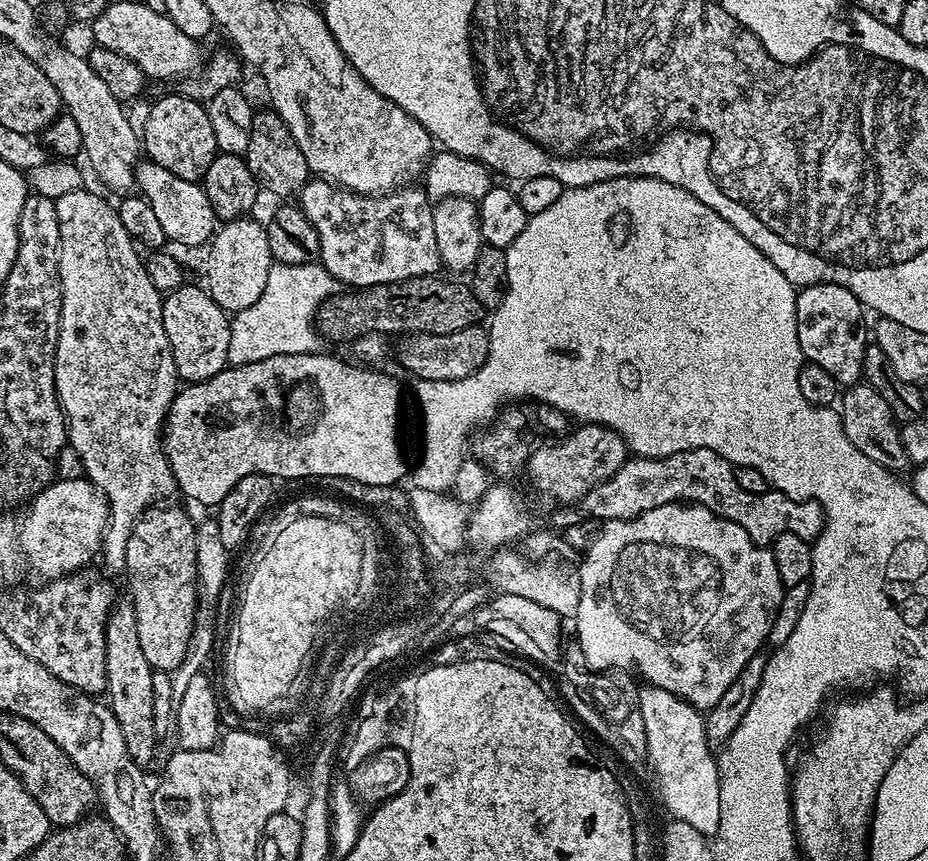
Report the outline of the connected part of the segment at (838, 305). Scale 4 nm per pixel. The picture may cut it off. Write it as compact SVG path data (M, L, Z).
M809 284L796 294L796 325L798 342L805 361L830 370L837 385L861 383L864 375L864 328L860 323L866 315L859 298L840 284Z

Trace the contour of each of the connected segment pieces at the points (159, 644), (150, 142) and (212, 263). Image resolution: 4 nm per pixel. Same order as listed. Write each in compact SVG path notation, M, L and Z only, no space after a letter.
M153 506L140 515L140 521L126 542L124 572L132 591L132 605L138 618L138 636L146 662L157 672L171 673L186 658L198 611L198 550L196 549L197 521L191 520L180 508Z
M187 94L162 97L149 110L144 128L142 124L142 148L151 161L162 165L179 178L203 181L208 167L218 153L214 126L210 124L207 107Z
M241 218L221 223L210 240L208 252L208 293L224 311L235 314L254 306L266 290L266 278L273 266L267 227L253 218Z

